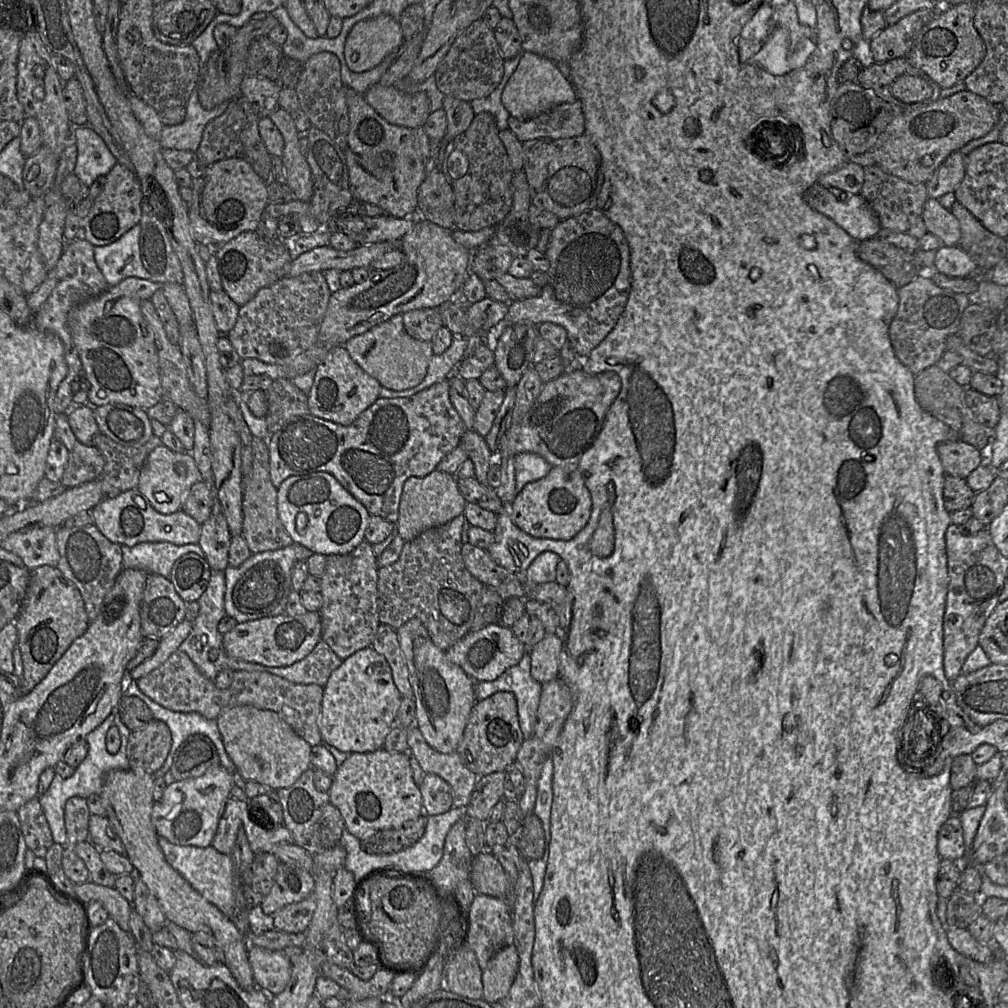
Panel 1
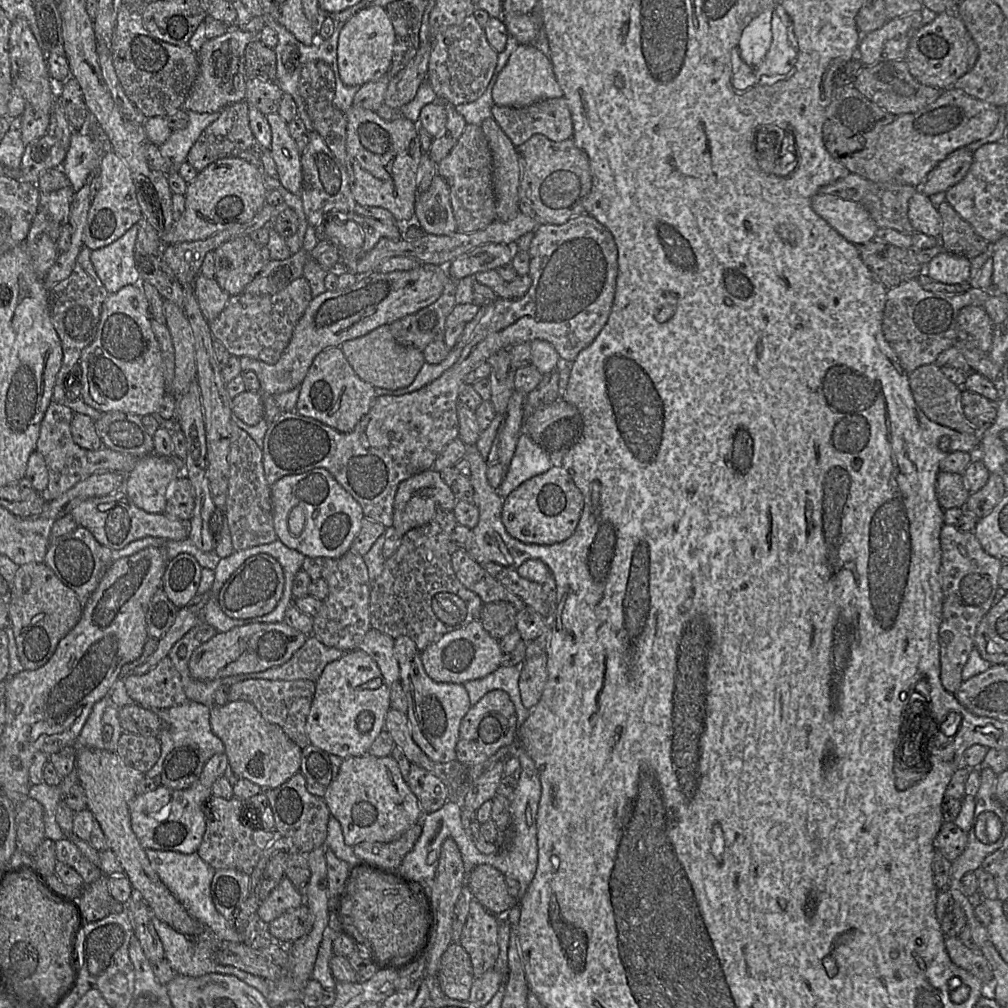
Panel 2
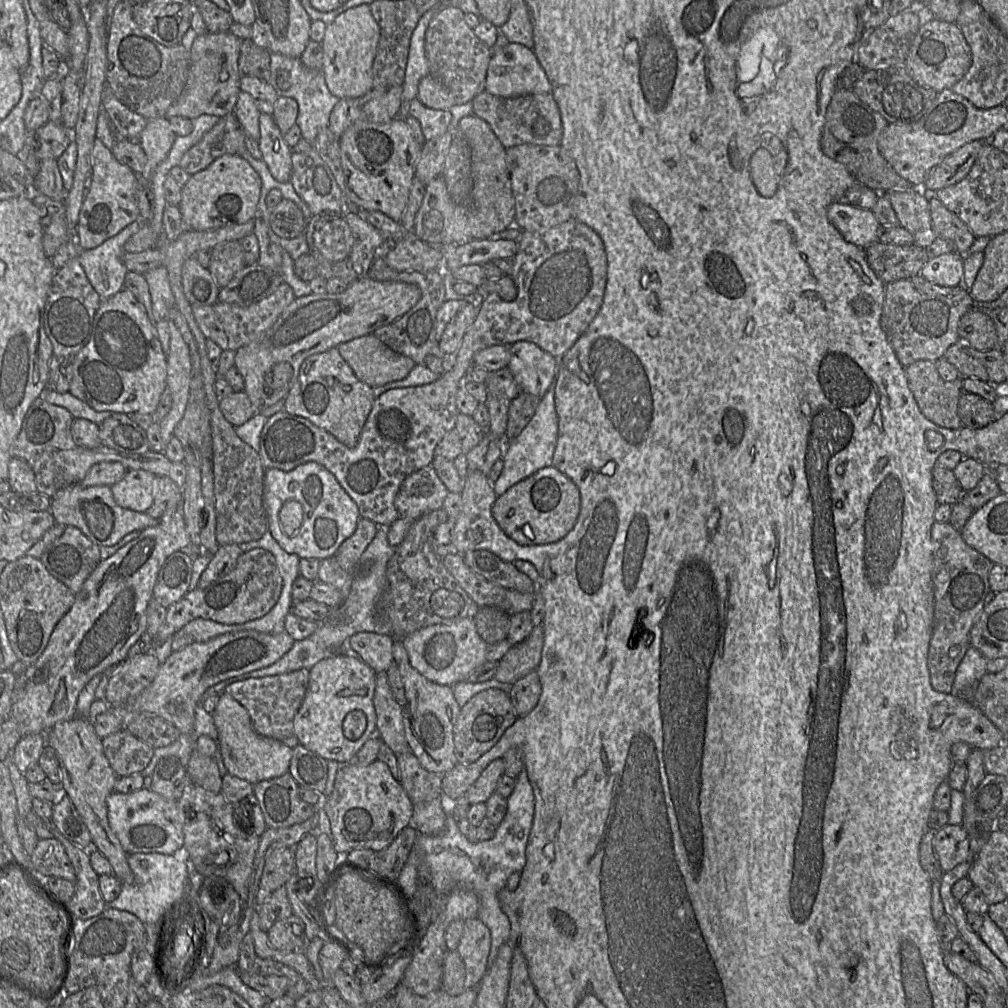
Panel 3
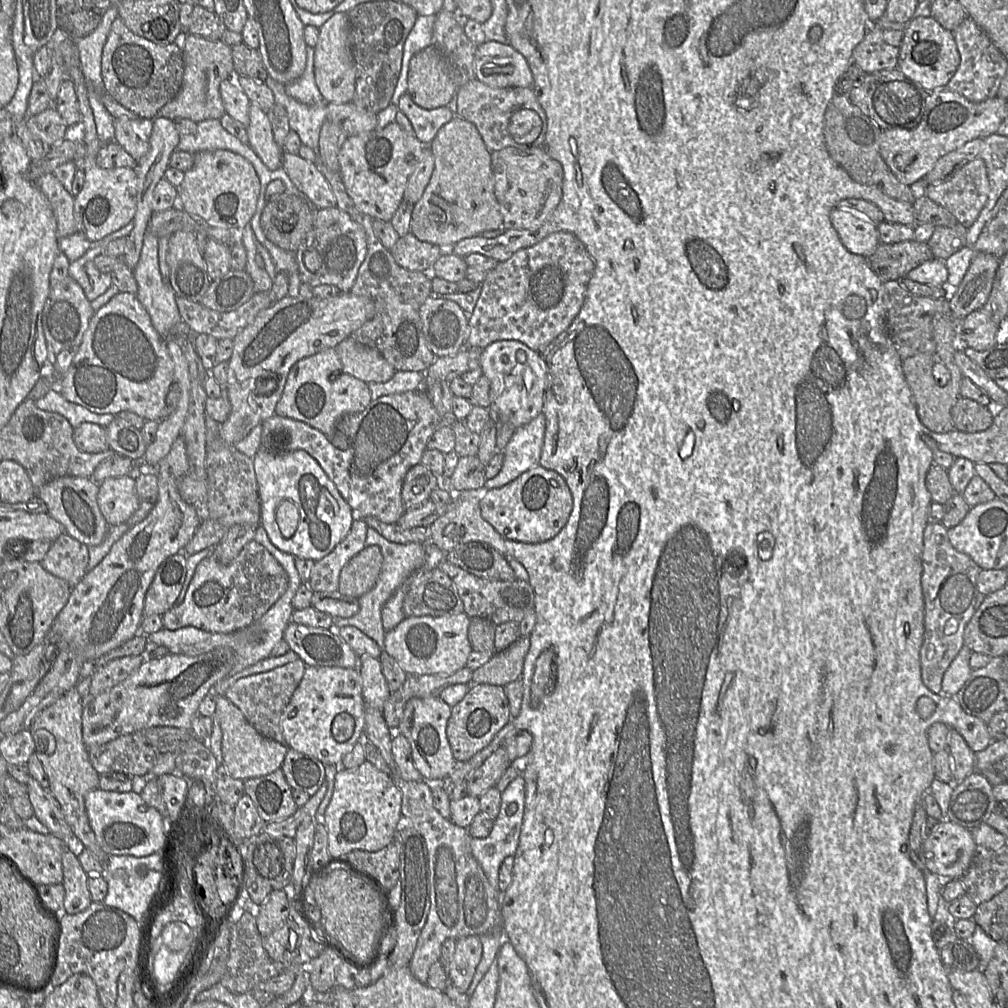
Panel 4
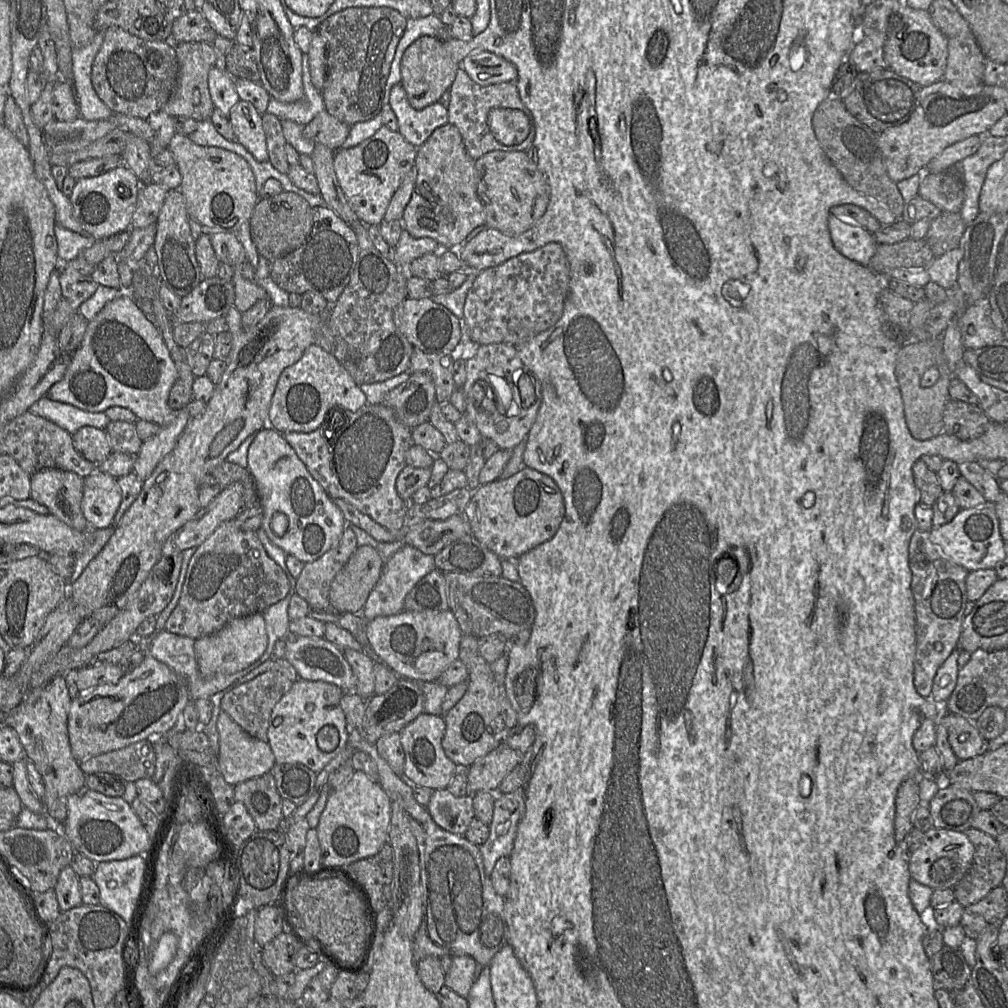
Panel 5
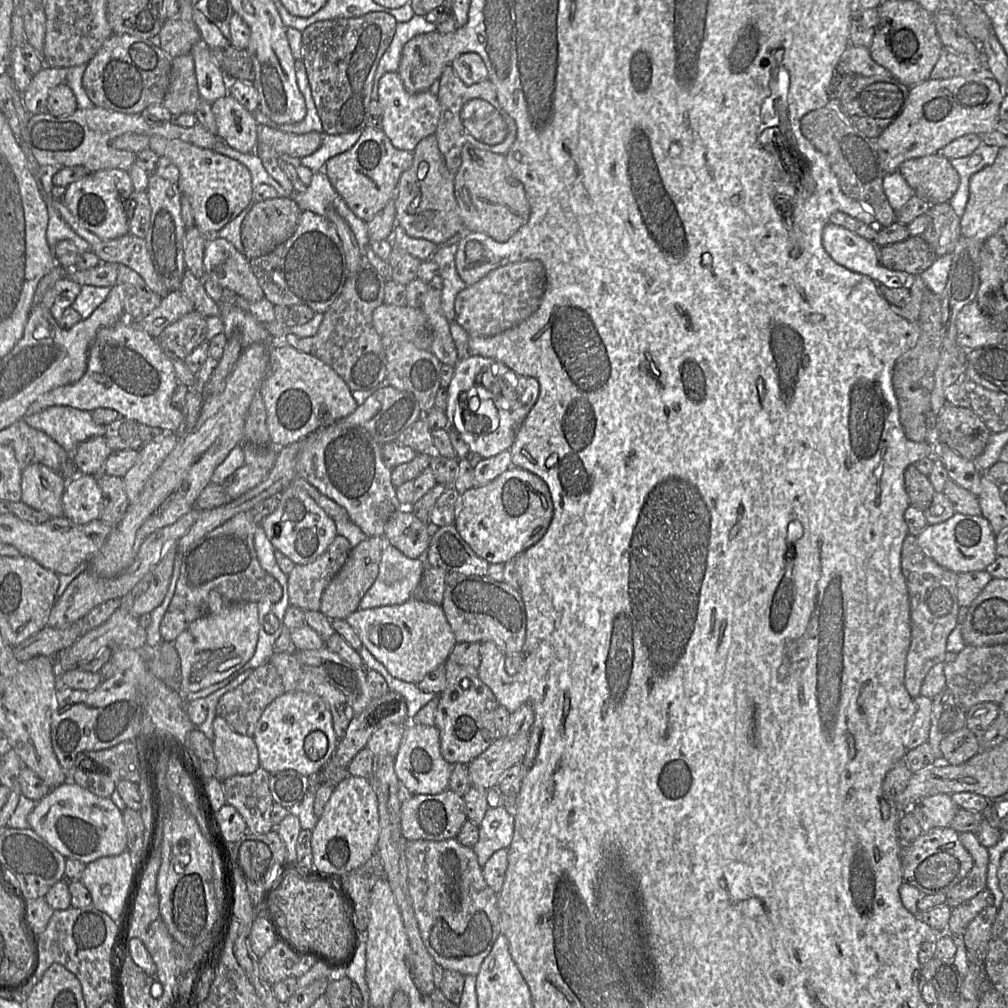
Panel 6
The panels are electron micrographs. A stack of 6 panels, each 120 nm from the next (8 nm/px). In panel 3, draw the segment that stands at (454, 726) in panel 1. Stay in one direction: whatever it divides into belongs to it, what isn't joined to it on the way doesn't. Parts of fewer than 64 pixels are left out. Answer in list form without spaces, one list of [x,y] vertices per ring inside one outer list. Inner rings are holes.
[[[395,639],[393,658],[405,688],[403,726],[409,747],[423,768],[429,772],[445,774],[458,763],[455,756],[453,727],[461,706],[453,695],[452,686],[434,683],[412,667],[401,639]]]

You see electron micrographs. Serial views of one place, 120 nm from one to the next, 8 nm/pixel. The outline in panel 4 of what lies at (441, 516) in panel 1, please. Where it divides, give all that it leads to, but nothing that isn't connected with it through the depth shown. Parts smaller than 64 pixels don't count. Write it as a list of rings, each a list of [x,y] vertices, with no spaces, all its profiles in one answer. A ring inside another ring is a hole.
[[[417,464],[411,467],[405,475],[401,490],[405,508],[421,505],[429,500],[434,489],[442,486],[441,479],[436,478],[424,465]]]

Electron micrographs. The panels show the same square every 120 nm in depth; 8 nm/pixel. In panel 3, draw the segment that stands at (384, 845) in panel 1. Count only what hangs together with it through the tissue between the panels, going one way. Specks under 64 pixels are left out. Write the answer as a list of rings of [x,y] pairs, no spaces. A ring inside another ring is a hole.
[[[408,826],[383,850],[355,849],[350,851],[346,858],[387,877],[398,878],[418,834],[416,829]]]

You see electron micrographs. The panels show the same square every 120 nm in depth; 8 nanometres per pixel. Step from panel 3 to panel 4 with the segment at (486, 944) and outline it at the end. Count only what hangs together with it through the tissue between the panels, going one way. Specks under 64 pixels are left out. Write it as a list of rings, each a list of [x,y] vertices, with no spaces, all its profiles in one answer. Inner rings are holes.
[[[479,936],[458,939],[453,959],[447,966],[448,984],[466,993],[482,958],[482,953],[483,946]]]

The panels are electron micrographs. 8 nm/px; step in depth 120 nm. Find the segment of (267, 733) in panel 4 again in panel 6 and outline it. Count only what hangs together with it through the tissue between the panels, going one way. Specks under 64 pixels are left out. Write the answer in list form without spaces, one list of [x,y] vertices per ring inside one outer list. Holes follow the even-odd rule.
[[[266,662],[254,669],[243,683],[220,697],[216,706],[216,715],[225,719],[234,731],[252,737],[256,724],[265,708],[276,697],[284,693],[279,673],[272,664]]]

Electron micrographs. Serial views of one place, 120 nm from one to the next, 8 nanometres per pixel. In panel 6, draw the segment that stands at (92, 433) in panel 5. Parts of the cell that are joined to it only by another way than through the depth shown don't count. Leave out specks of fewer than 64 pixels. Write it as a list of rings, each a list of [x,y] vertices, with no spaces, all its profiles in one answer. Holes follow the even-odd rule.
[[[95,436],[80,443],[71,455],[79,474],[98,476],[112,452],[104,436]]]

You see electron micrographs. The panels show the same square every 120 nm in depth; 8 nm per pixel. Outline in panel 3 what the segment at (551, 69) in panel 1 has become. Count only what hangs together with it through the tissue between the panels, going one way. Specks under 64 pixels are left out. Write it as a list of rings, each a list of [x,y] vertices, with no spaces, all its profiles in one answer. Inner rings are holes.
[[[510,42],[498,51],[493,51],[487,70],[485,89],[492,95],[504,98],[552,93],[549,79],[533,49]]]

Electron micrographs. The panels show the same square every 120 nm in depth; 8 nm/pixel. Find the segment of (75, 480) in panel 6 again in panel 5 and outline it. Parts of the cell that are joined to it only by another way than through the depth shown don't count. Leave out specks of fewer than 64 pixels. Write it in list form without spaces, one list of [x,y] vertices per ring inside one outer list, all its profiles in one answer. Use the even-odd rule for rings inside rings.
[[[97,470],[84,478],[81,509],[91,529],[111,527],[121,499],[117,478]]]

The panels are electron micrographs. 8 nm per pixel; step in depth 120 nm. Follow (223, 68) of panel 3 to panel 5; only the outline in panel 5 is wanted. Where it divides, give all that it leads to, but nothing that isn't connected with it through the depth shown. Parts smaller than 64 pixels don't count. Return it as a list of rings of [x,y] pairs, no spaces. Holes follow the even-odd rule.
[[[184,42],[175,45],[178,60],[177,83],[172,96],[161,110],[172,117],[183,116],[197,122],[209,120],[215,106],[209,91],[208,74],[213,67],[221,64],[222,58],[210,43]]]

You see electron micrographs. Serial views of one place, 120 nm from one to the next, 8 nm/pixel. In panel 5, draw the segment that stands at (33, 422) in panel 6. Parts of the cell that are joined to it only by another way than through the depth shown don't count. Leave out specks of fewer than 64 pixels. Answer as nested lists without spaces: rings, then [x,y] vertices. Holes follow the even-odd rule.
[[[46,395],[36,401],[29,411],[54,422],[71,435],[83,426],[106,429],[110,422],[104,412],[88,412],[71,404],[51,400]]]

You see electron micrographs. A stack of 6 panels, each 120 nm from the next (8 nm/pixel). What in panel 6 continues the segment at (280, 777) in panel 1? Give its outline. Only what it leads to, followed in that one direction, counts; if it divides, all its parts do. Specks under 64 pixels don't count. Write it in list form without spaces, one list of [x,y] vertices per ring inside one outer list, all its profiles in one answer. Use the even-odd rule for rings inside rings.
[[[220,716],[213,720],[212,741],[217,769],[215,777],[221,782],[234,775],[247,775],[256,771],[259,755],[251,736],[239,734]]]

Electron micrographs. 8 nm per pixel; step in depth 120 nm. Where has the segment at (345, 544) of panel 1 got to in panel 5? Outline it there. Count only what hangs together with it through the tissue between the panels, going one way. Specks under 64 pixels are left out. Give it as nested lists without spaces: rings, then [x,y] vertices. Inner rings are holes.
[[[264,427],[256,433],[248,449],[247,469],[254,478],[258,501],[263,507],[261,527],[275,545],[286,554],[293,555],[303,563],[307,563],[315,561],[337,543],[347,525],[344,516],[332,498],[309,473],[282,433],[271,427]],[[275,512],[282,512],[288,517],[288,528],[283,536],[278,536],[271,529],[271,520]]]

